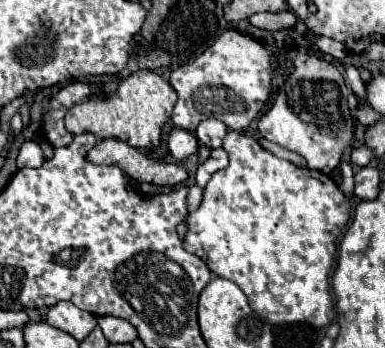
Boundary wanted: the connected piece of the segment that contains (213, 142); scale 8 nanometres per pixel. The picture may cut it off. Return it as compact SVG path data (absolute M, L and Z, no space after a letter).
M207 119L207 121L201 121L201 125L195 129L195 135L199 143L207 145L209 149L217 149L221 147L223 137L227 135L227 125L217 119Z

